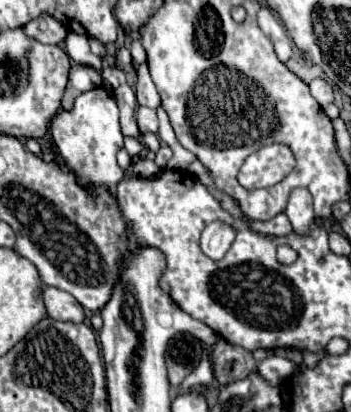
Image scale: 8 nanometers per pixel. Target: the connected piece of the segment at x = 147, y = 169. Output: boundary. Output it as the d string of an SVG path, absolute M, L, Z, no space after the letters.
M139 159L133 163L133 173L139 177L155 177L161 169L151 159Z

